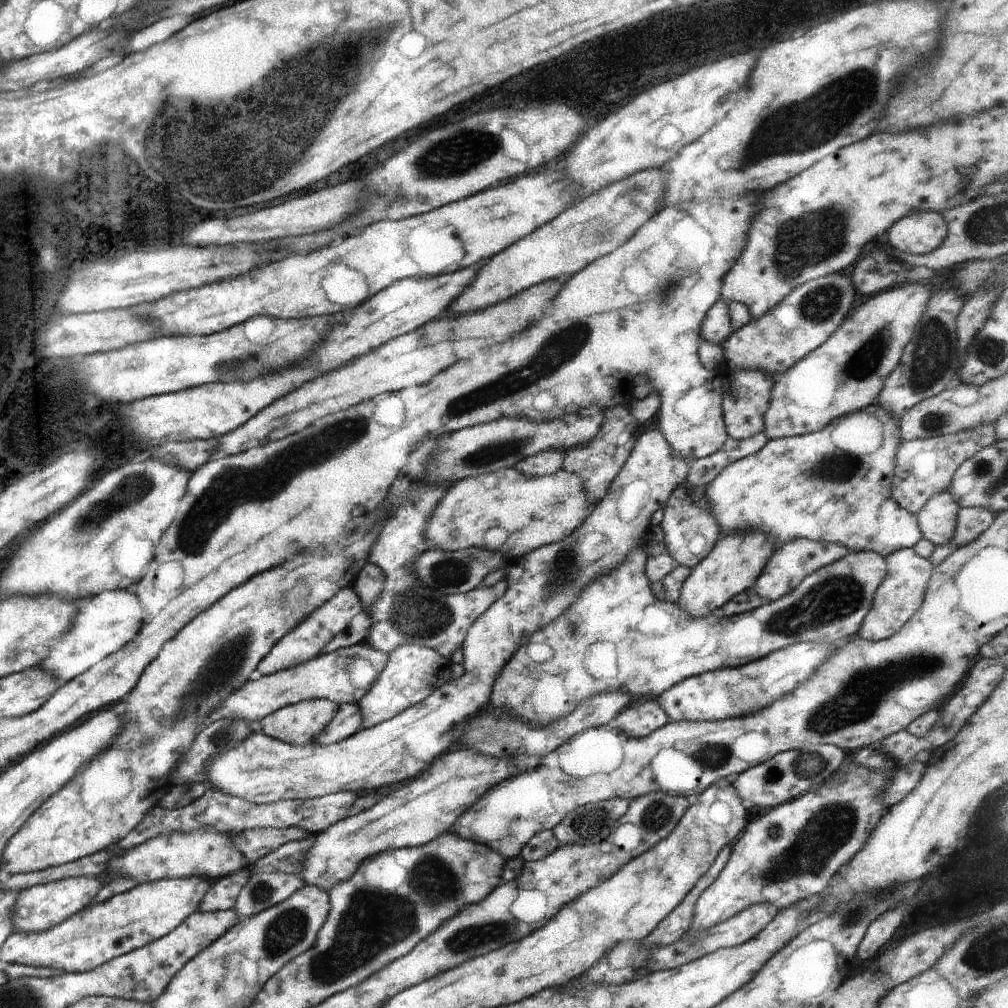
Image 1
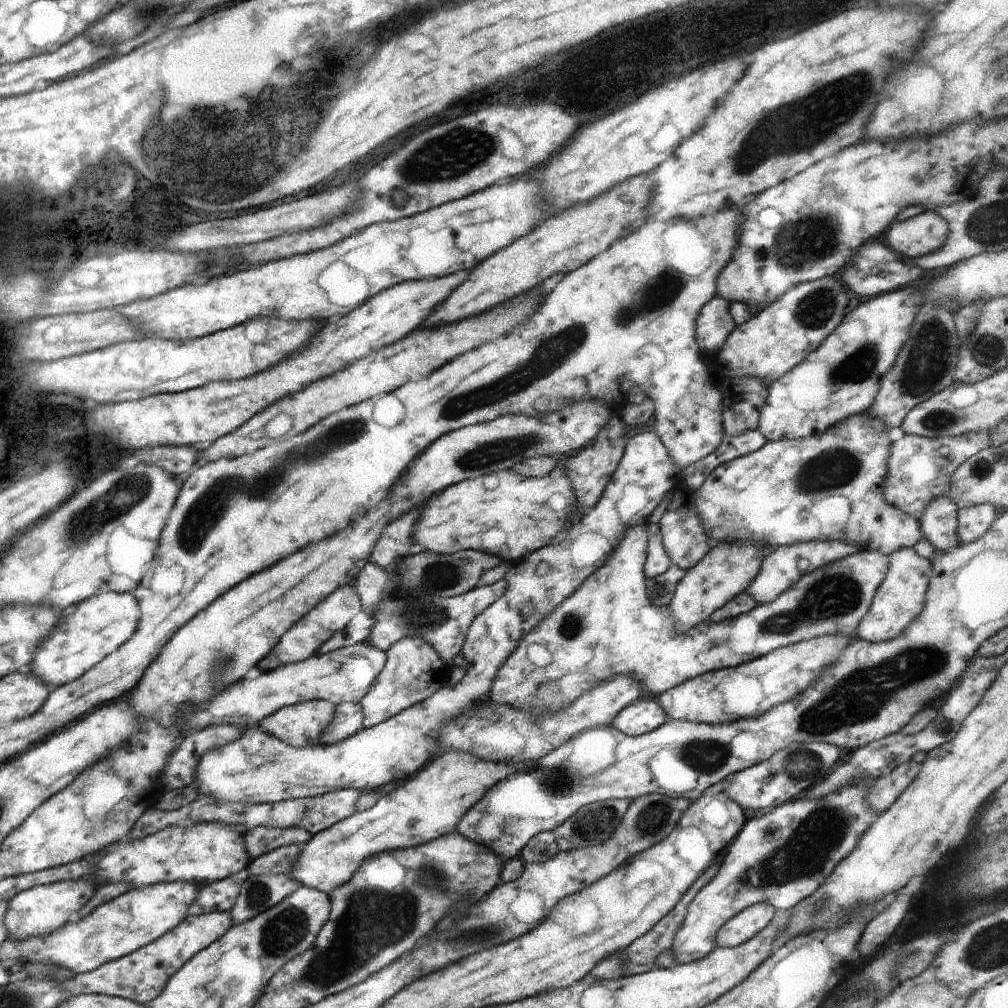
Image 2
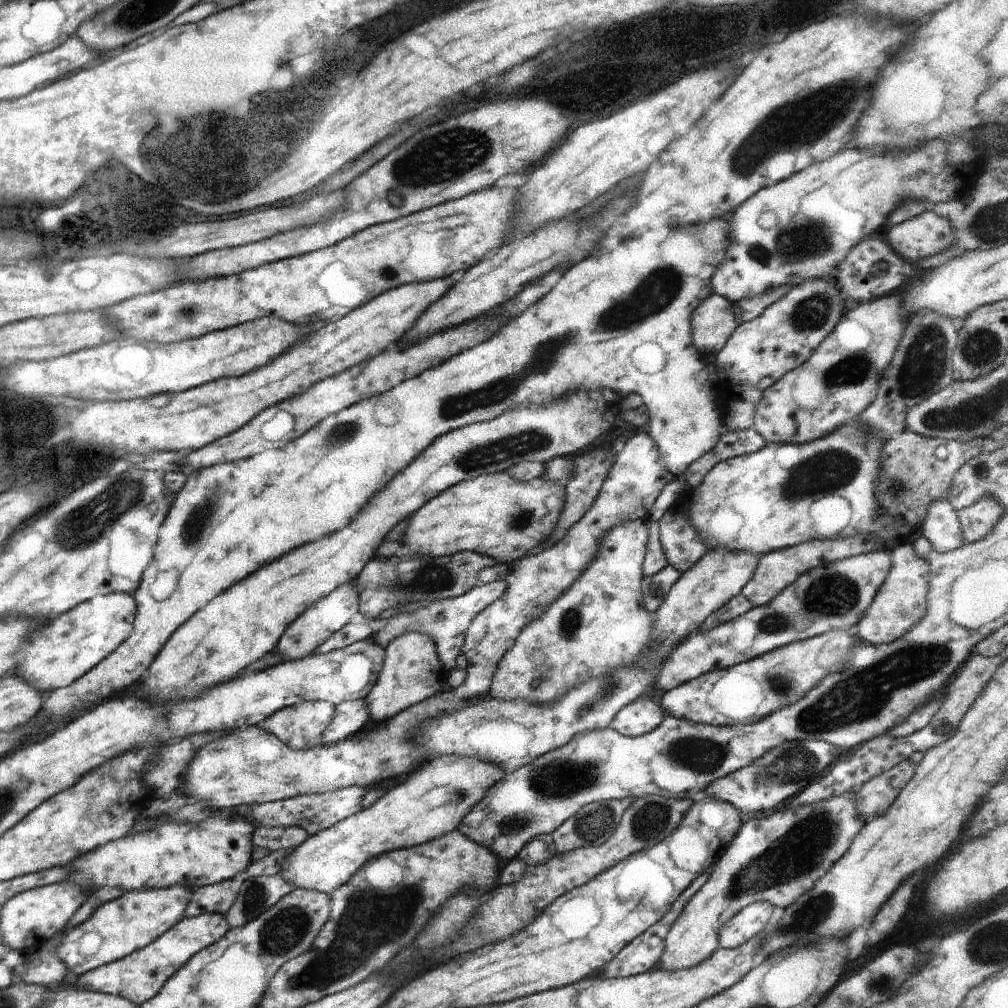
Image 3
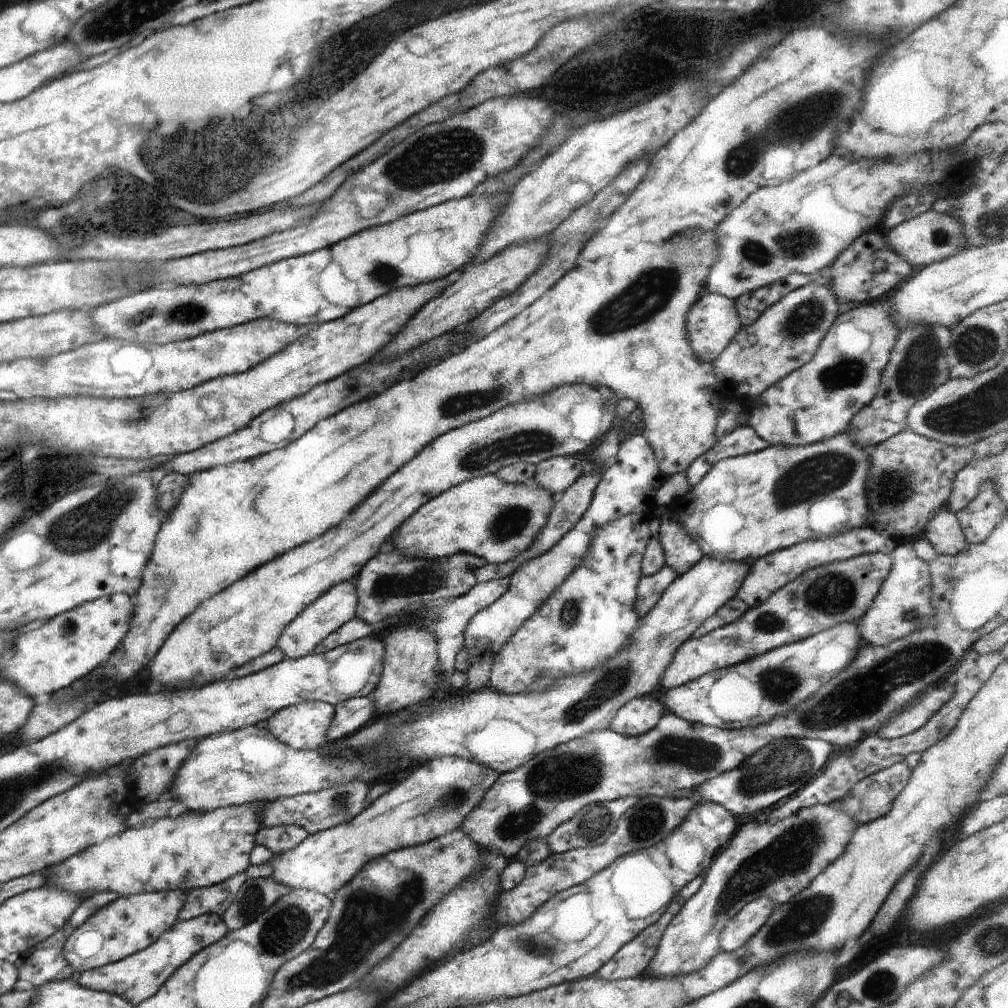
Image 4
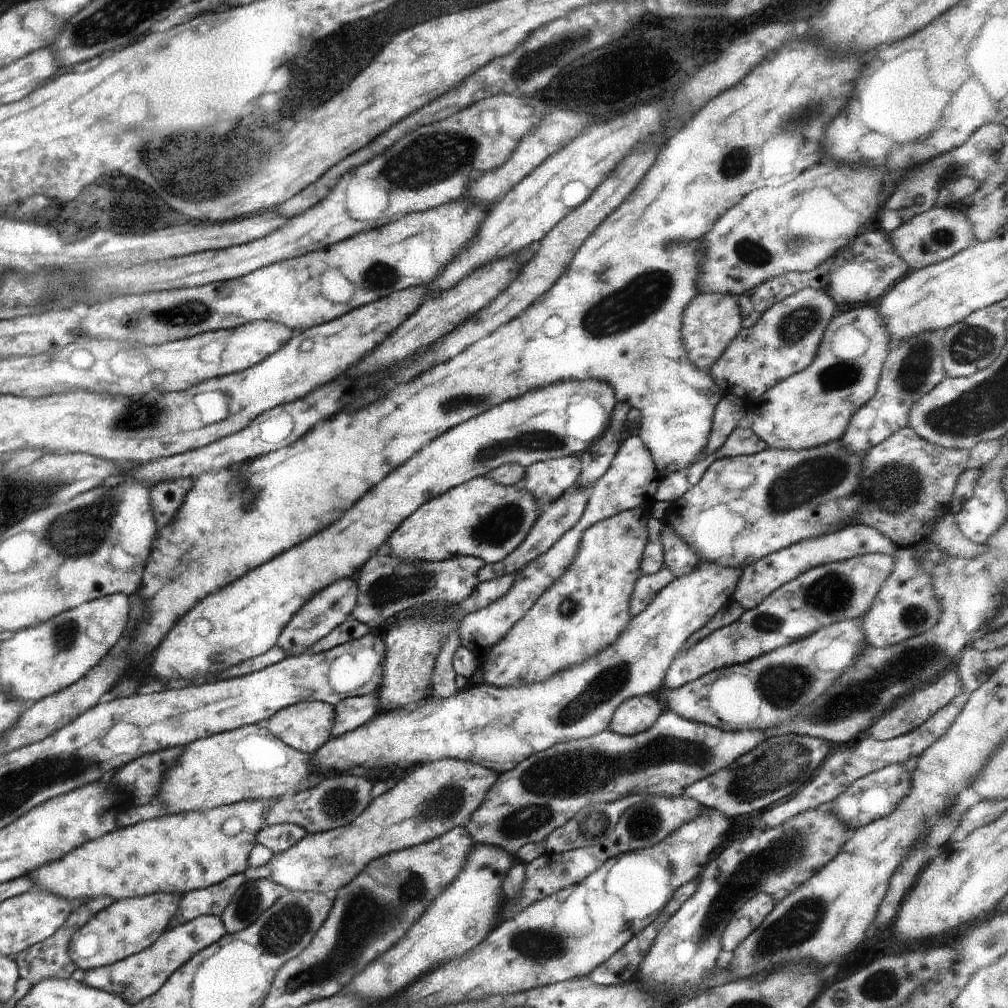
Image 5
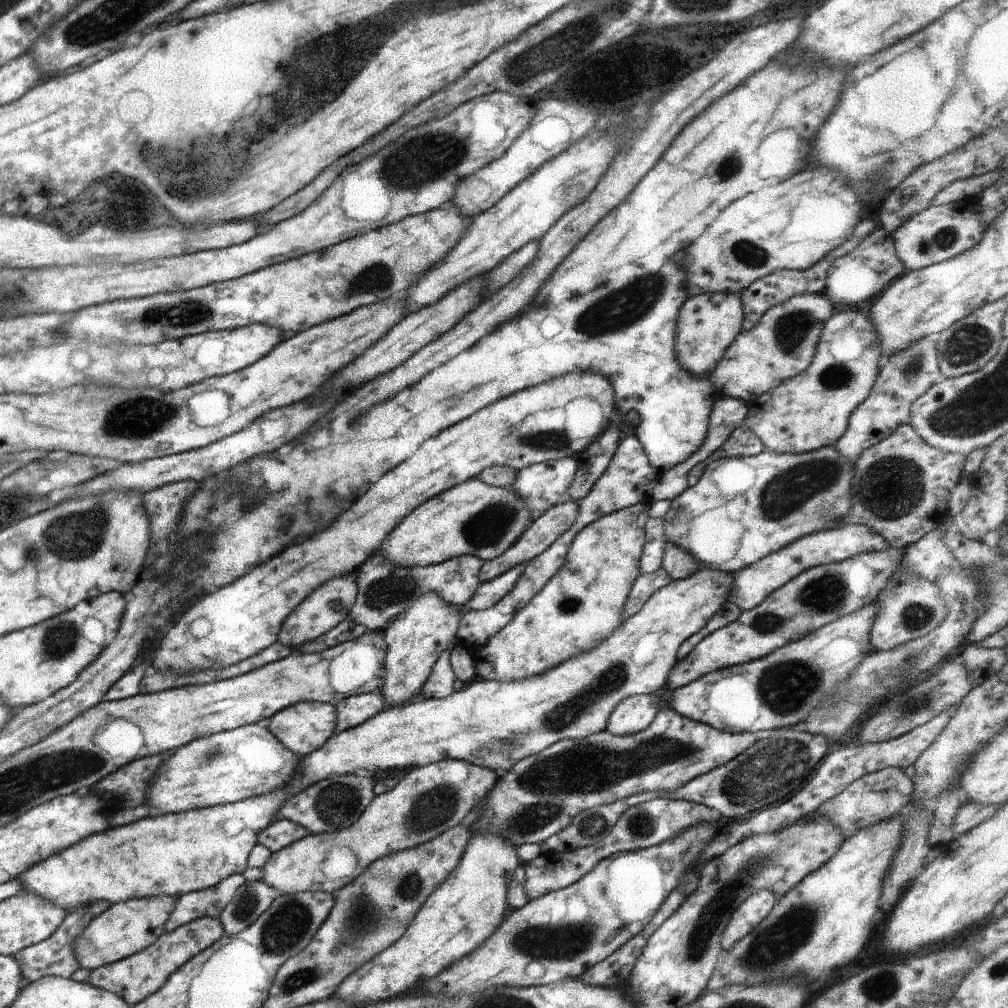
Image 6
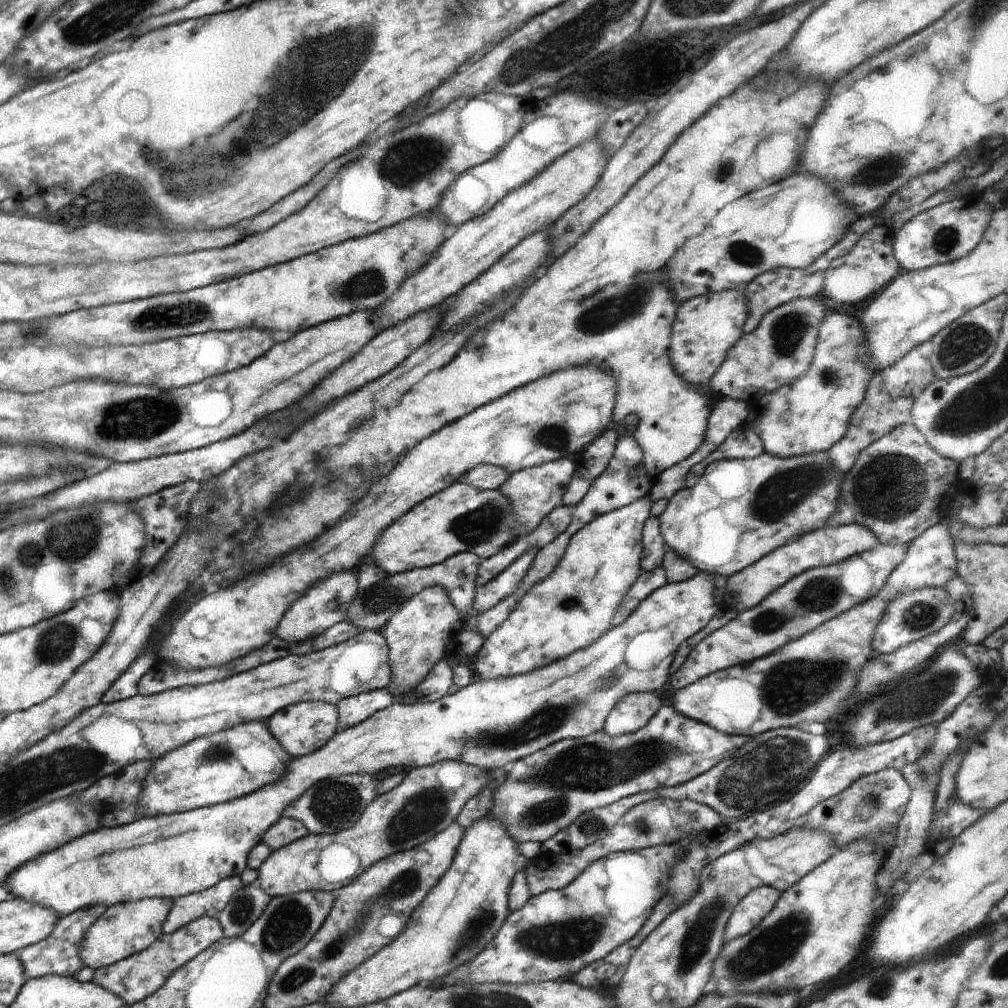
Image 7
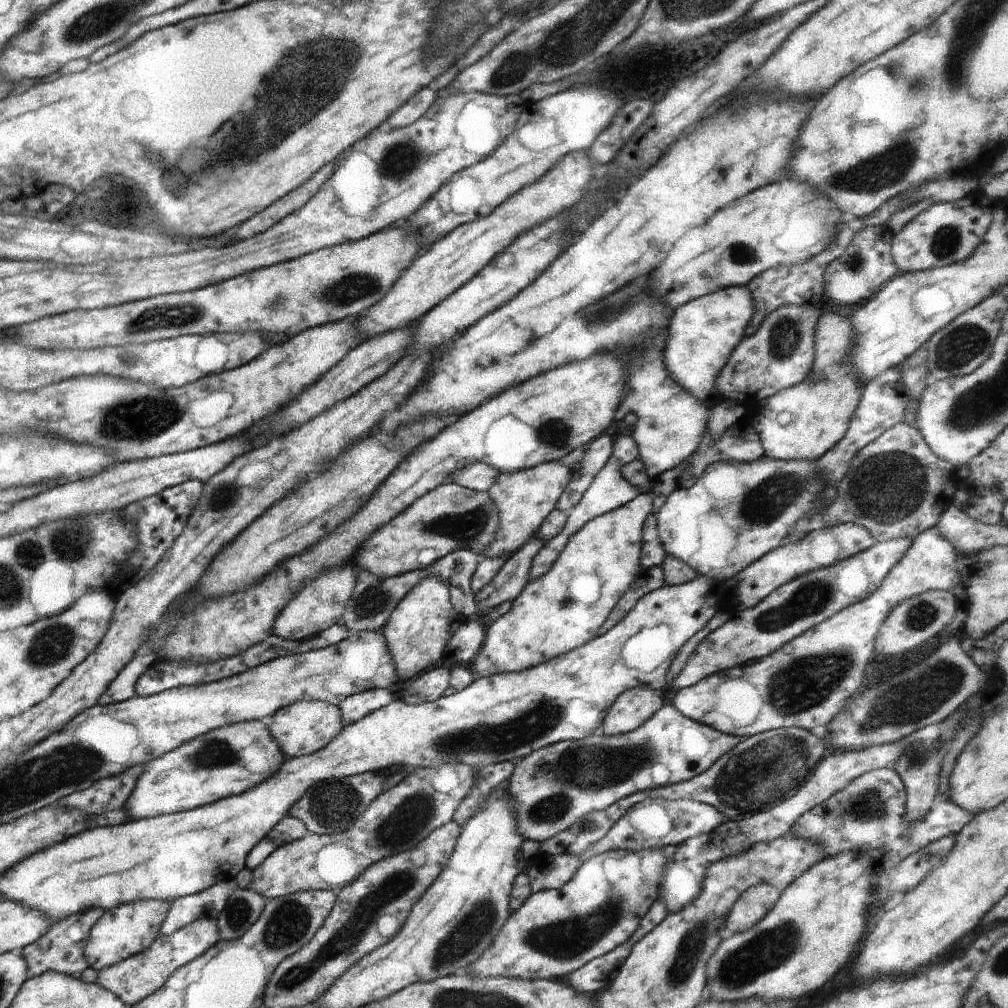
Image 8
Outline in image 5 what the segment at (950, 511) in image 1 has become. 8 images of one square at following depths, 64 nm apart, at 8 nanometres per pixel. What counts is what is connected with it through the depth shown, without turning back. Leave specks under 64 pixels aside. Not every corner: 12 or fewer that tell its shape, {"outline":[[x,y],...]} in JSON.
{"outline":[[944,514],[928,539],[947,556],[976,558],[985,544],[962,535],[955,516]]}

